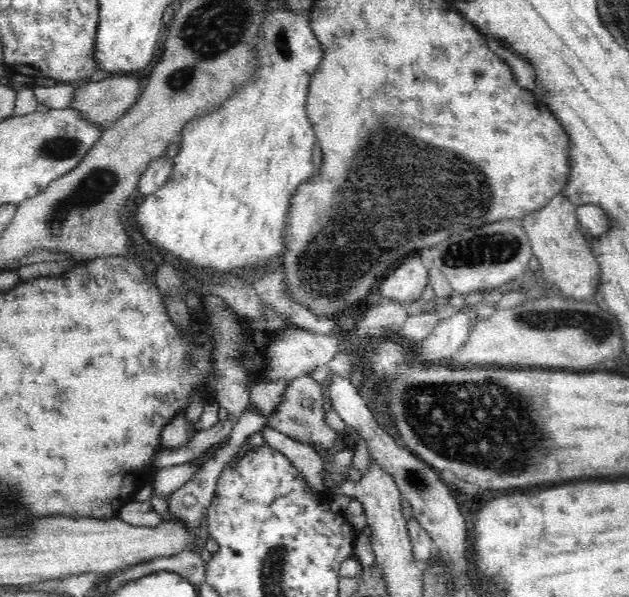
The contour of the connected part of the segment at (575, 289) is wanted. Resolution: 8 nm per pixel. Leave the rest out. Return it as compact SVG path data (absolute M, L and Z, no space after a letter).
M563 192L555 195L545 208L518 221L529 235L534 257L540 262L539 273L551 289L560 289L567 298L575 301L592 300L601 285L603 273L599 269L592 244L577 229L578 207Z

